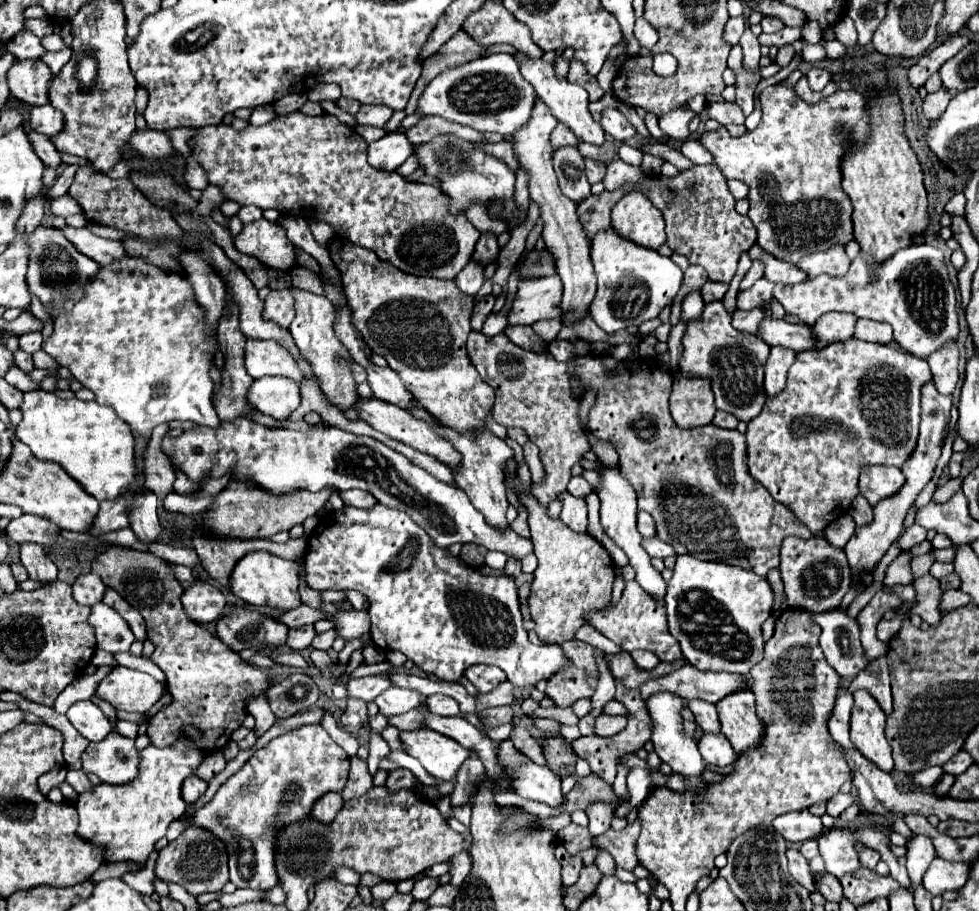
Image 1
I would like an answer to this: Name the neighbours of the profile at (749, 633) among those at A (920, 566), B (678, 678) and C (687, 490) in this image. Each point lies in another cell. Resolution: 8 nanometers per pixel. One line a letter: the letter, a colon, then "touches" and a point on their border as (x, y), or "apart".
A: apart
B: touches (716, 670)
C: touches (723, 562)

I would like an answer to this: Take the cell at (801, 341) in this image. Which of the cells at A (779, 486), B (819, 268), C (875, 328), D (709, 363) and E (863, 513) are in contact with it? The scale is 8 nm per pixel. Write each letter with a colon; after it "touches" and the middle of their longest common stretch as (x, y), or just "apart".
A: touches (804, 351)
B: apart
C: apart
D: touches (763, 341)
E: apart

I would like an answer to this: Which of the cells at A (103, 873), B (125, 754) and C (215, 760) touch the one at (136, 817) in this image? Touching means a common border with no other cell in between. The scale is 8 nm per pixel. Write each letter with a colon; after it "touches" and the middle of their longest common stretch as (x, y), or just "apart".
A: touches (118, 862)
B: touches (129, 781)
C: touches (200, 764)

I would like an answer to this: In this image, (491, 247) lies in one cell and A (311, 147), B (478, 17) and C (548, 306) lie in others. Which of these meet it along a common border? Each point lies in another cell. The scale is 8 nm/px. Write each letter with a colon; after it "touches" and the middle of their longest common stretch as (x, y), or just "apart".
A: touches (475, 245)
B: apart
C: apart

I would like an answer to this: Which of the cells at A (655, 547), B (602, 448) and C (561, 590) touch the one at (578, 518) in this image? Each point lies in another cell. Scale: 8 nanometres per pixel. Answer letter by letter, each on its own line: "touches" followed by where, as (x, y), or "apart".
A: apart
B: apart
C: touches (569, 526)

